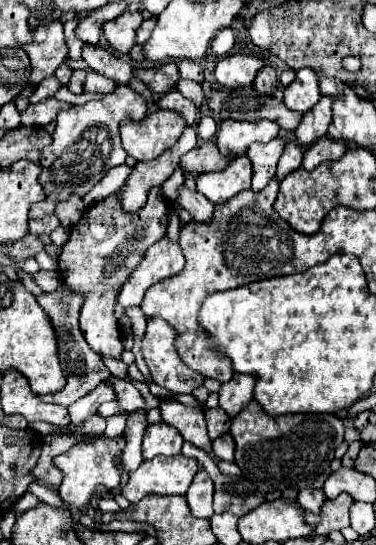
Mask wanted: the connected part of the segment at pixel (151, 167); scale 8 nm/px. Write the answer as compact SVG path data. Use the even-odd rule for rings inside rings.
M187 128L177 144L165 150L159 158L151 162L137 162L133 174L121 188L121 204L125 212L139 210L147 202L147 194L151 186L161 186L177 168L179 158L197 146L197 132L195 128Z

